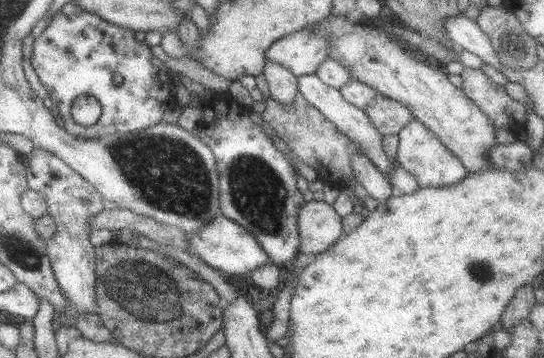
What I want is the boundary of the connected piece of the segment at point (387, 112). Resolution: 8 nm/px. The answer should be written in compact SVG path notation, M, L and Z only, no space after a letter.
M382 95L375 96L375 100L365 108L364 112L383 137L398 134L411 119L414 119L407 107Z

